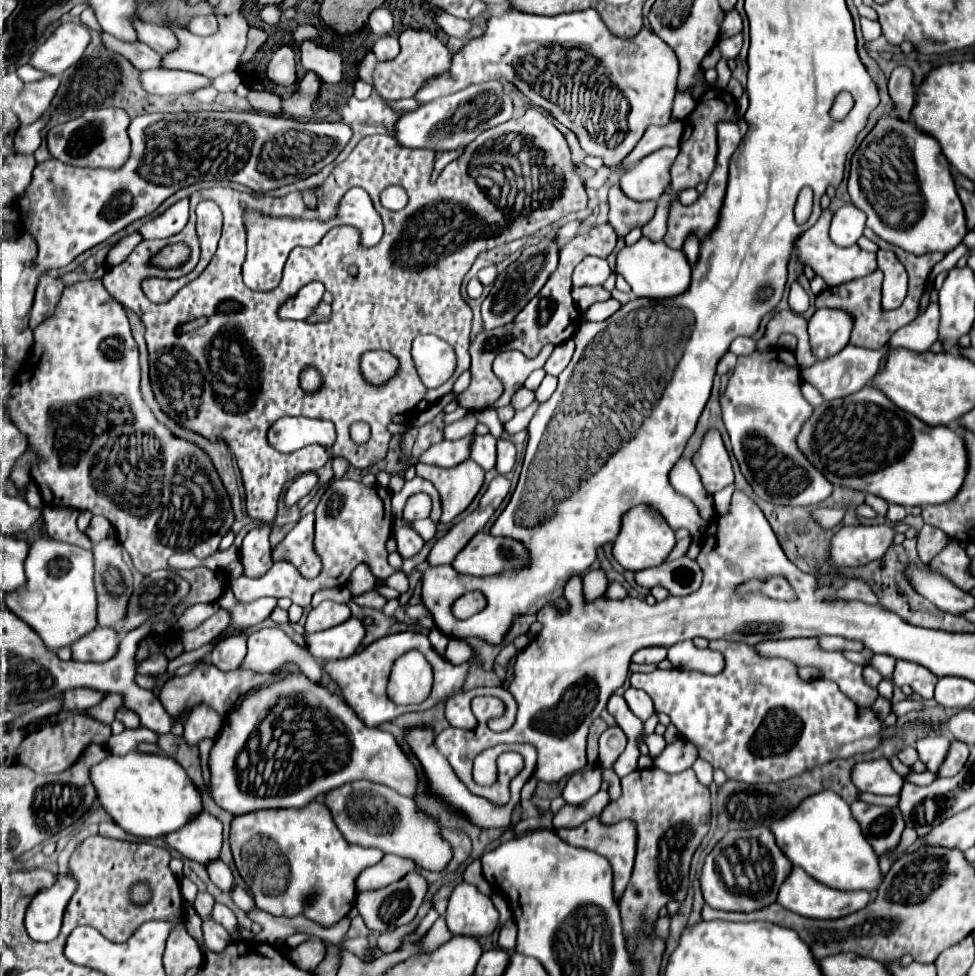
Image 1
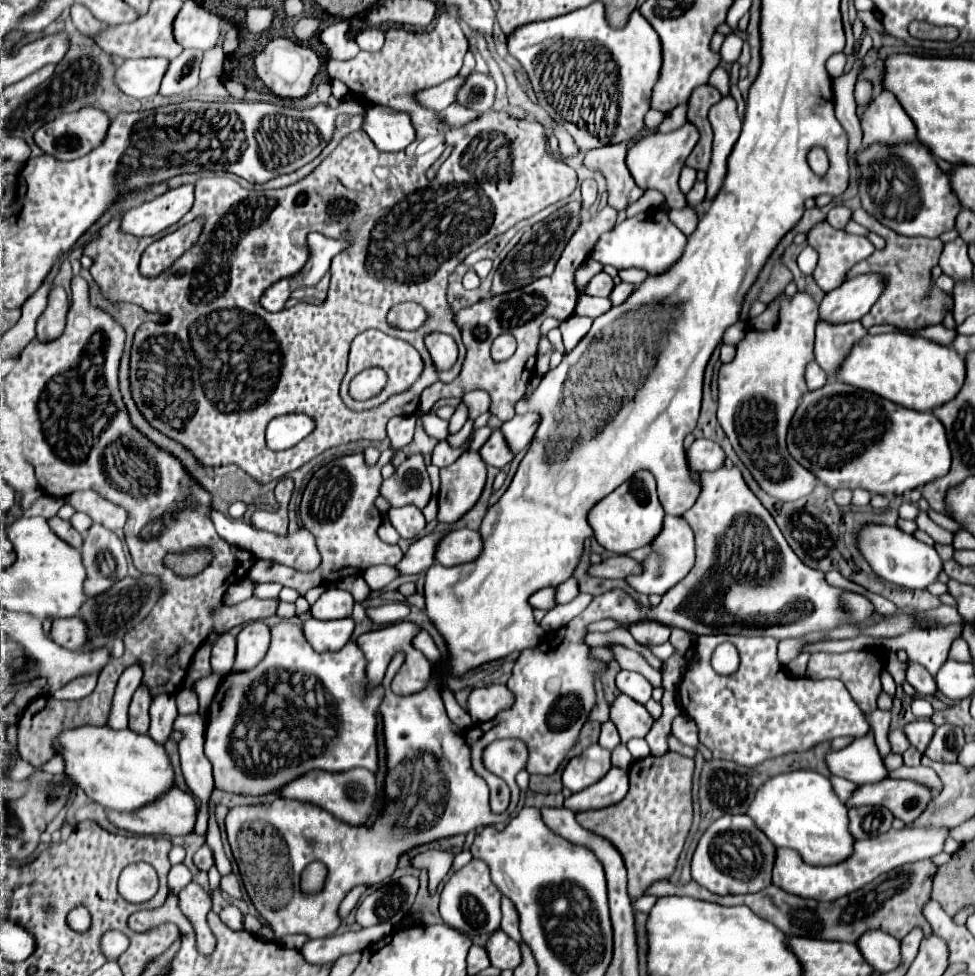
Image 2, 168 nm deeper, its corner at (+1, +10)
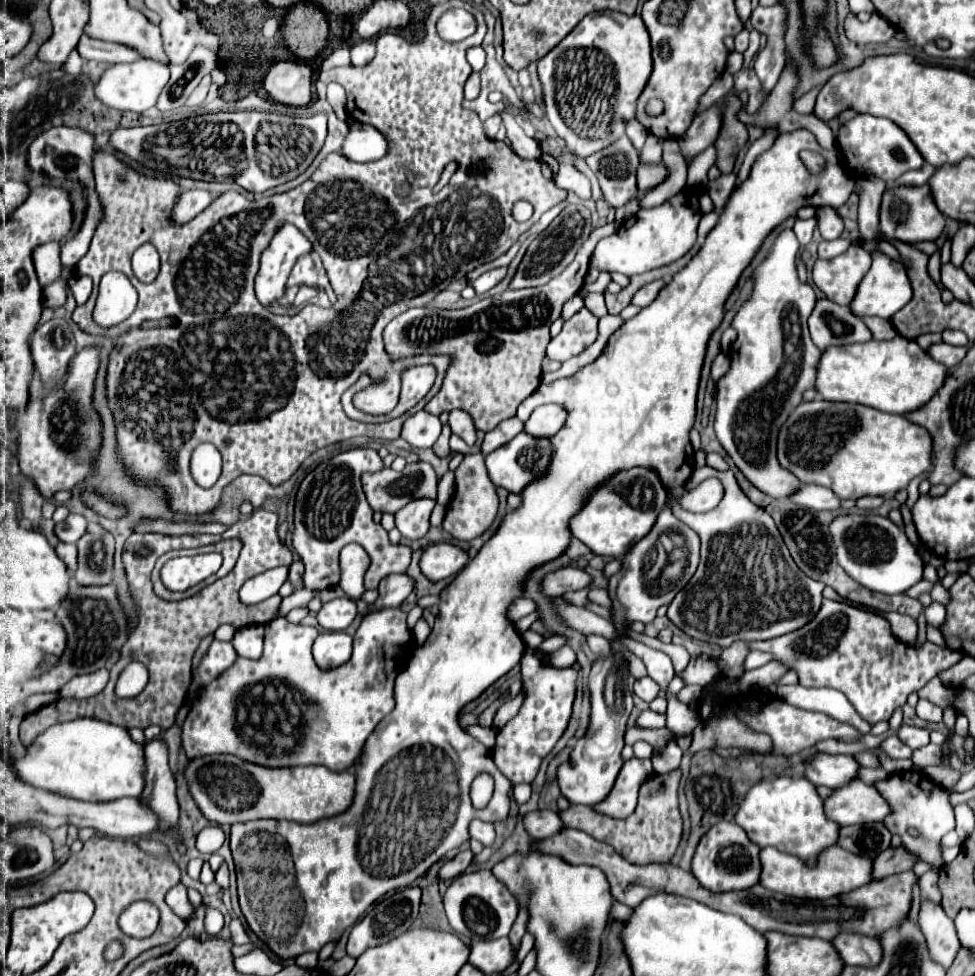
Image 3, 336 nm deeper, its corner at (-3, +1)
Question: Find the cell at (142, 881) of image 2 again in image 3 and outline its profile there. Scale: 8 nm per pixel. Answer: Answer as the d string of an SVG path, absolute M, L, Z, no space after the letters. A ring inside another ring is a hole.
M177 884L173 890L169 890L167 894L167 904L169 908L183 920L187 920L193 912L195 912L195 906L189 902L187 898L187 888L183 884Z

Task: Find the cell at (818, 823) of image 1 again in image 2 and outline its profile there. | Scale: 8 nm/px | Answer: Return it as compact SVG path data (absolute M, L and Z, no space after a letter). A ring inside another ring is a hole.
M793 771L769 779L747 813L775 847L795 849L809 865L837 865L853 855L847 805L835 795L829 777L815 771Z

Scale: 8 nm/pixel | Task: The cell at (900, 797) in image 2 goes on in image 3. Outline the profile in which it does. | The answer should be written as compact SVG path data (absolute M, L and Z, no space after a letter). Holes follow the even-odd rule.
M859 778L839 786L825 800L825 816L837 822L841 828L851 824L881 822L889 814L889 804L877 790Z

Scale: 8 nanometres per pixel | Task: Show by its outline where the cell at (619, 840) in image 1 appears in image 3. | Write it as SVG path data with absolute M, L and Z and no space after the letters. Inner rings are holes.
M533 810L523 816L523 826L529 838L549 838L549 834L557 834L561 830L561 820L553 810Z

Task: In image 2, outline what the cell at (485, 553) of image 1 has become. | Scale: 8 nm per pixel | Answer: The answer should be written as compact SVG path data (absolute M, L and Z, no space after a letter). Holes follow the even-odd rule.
M465 527L465 529L451 531L441 539L441 545L437 545L435 561L445 567L455 567L479 559L481 553L483 553L481 533Z

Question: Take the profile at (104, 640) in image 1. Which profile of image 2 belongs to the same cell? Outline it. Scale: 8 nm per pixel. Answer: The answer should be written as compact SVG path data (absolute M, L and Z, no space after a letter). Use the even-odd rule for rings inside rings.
M67 617L61 621L53 621L51 639L71 651L83 651L89 645L89 627L81 617Z

